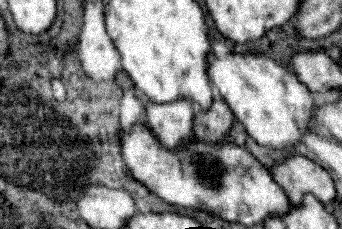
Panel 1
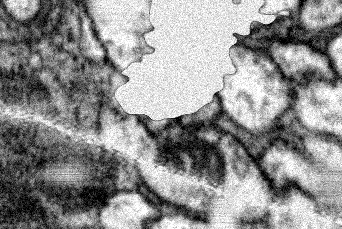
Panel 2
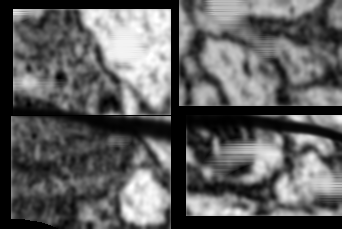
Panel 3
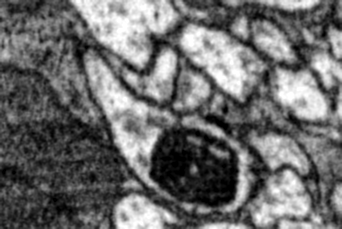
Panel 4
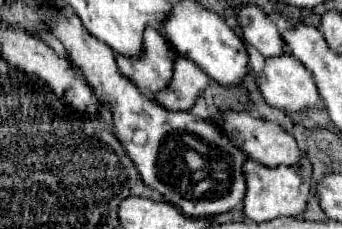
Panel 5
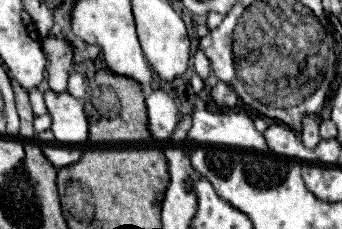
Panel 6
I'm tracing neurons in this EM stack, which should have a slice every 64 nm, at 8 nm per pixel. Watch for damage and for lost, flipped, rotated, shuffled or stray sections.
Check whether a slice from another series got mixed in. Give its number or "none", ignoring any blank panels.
6

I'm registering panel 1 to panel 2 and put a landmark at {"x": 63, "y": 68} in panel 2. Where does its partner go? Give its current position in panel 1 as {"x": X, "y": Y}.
{"x": 70, "y": 70}

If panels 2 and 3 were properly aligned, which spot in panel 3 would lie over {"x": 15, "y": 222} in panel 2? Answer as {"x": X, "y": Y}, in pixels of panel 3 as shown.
{"x": 21, "y": 209}

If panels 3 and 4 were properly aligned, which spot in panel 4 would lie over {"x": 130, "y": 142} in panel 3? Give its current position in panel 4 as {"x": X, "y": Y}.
{"x": 114, "y": 169}

